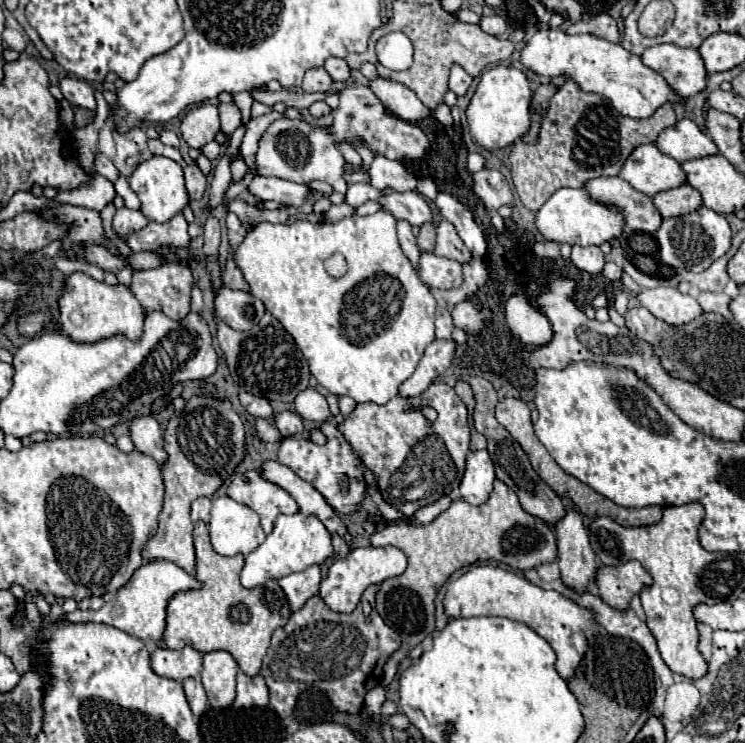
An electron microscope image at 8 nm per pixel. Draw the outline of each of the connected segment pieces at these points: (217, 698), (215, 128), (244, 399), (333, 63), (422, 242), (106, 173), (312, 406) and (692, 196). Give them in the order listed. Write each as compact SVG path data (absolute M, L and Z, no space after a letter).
M211 651L203 655L203 687L215 709L225 709L235 701L237 663L227 651Z
M203 103L195 105L191 111L185 113L181 123L181 137L189 147L201 149L205 143L213 141L217 133L219 133L217 105Z
M243 391L243 393L239 393L239 401L245 407L245 411L251 413L253 417L263 417L263 419L273 417L273 409L271 409L269 401L263 399L263 397L255 397L255 395Z
M329 57L325 61L325 71L337 83L345 83L349 79L349 73L351 73L349 67L347 67L347 63L345 63L345 59L339 59L339 57Z
M425 223L421 225L421 231L417 235L417 245L423 253L431 253L435 247L435 227L433 223Z
M99 153L99 155L95 157L95 171L97 171L99 175L103 175L105 179L109 179L111 183L115 183L115 181L119 179L117 167L115 167L103 153Z
M317 389L301 391L301 395L297 395L297 399L293 403L295 403L297 415L301 415L303 419L323 423L323 421L327 421L331 417L329 405L327 405L325 397Z
M679 185L675 189L655 193L653 195L653 205L663 219L669 219L669 217L679 217L679 215L693 213L703 203L701 203L701 195L699 195L697 189L693 189L689 185Z

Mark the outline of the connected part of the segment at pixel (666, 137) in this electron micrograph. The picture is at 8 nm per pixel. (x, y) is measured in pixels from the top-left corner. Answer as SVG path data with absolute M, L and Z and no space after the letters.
M681 119L673 127L661 131L655 145L661 153L673 157L677 163L719 153L713 139L703 133L691 119Z

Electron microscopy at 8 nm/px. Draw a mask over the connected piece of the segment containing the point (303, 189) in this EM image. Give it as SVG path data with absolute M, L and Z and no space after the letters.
M263 175L253 177L249 191L261 201L271 199L271 201L277 201L277 203L293 205L293 207L301 207L307 201L307 197L311 193L315 193L307 185L285 181L285 179L279 179L279 177L263 177Z

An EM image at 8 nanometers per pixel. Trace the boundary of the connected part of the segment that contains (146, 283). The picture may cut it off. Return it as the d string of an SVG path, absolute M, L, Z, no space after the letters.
M165 263L157 269L149 269L149 271L135 271L133 273L133 283L131 283L131 291L137 297L137 301L143 305L145 313L161 311L173 321L185 319L185 315L191 311L189 309L191 289L193 289L191 269L183 267L183 265L177 265L177 263Z

